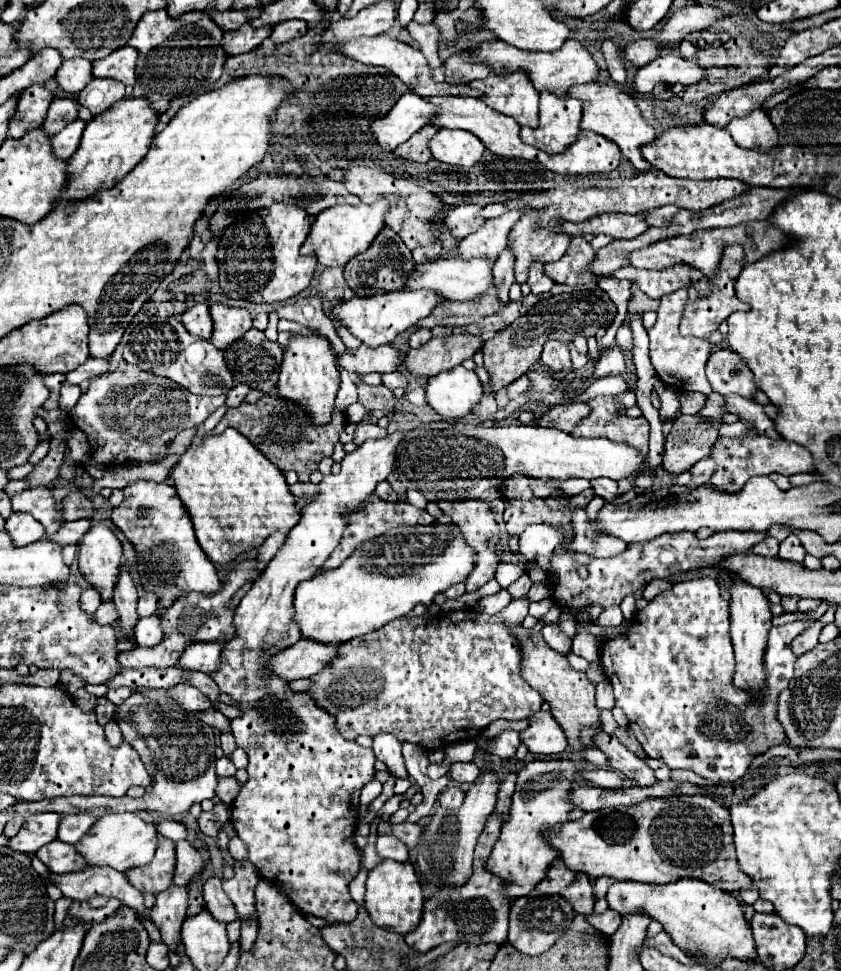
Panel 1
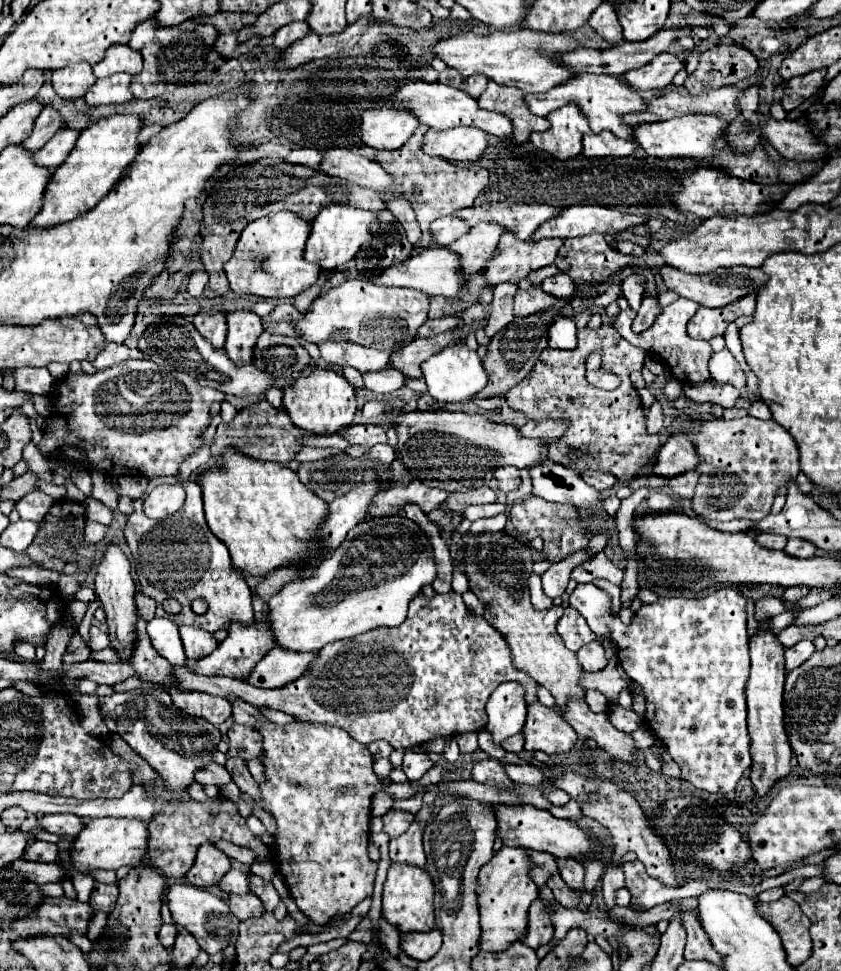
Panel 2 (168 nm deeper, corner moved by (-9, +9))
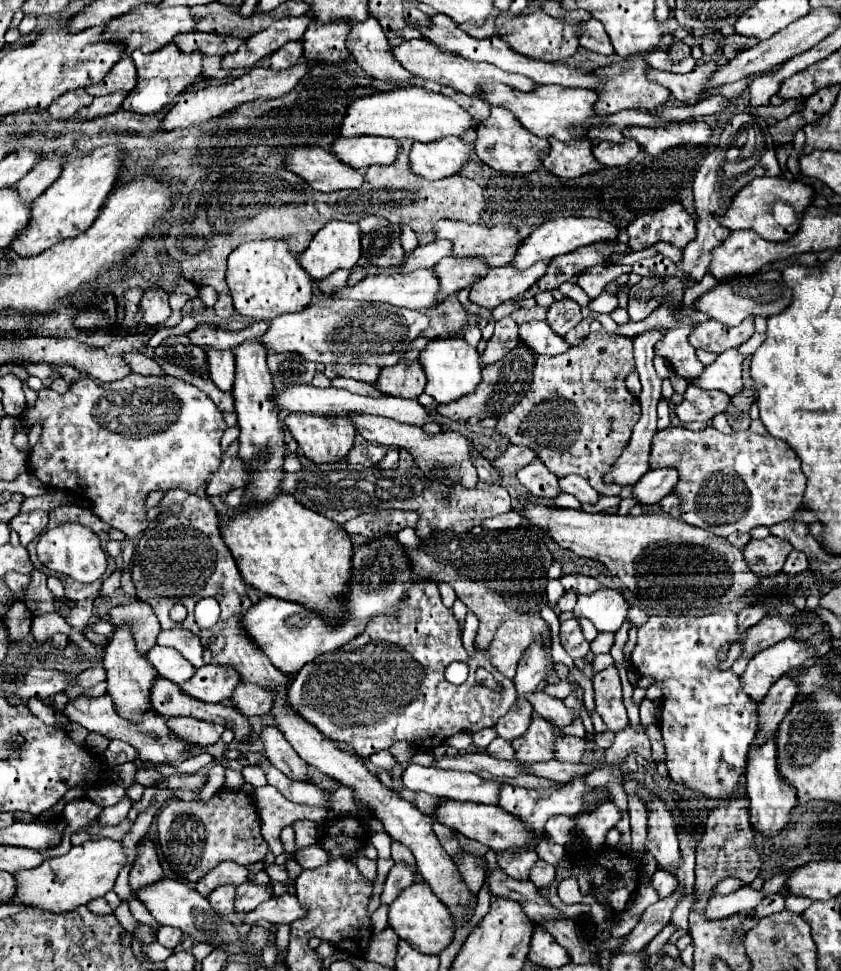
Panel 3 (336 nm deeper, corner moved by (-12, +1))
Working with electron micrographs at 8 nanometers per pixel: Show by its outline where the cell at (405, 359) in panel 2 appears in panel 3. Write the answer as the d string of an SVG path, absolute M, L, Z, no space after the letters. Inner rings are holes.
M418 360L400 362L390 368L382 368L376 384L388 396L418 398L424 392L426 374L422 372L422 364Z

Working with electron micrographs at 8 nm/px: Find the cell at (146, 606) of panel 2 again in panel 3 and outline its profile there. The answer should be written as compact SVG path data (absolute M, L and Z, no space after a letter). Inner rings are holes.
M132 600L128 604L116 606L108 610L108 616L114 626L118 624L132 624L136 644L140 646L142 652L146 652L150 646L156 644L156 636L160 634L160 624L158 618L154 616L152 608L146 602Z

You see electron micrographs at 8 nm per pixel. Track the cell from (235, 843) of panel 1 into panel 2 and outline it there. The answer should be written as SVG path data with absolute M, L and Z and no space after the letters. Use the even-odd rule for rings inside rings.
M189 796L171 798L149 822L149 864L169 878L183 878L195 862L195 852L205 842L227 840L237 846L249 846L255 850L257 860L269 860L267 846L259 842L251 830L247 830L245 818L237 812L237 806L225 796L215 796L211 802L201 804Z

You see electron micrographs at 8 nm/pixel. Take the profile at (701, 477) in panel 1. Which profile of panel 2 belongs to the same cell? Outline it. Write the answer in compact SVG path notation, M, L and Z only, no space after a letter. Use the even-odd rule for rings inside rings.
M687 472L681 474L677 478L669 480L669 488L671 488L671 496L679 496L679 498L691 498L693 490L697 486L697 476L695 472Z

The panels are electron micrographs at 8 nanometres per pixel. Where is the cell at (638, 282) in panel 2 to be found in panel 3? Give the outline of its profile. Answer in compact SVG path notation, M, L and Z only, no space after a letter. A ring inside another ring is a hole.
M642 278L636 286L630 288L628 314L632 322L644 320L662 298L662 280L660 278Z

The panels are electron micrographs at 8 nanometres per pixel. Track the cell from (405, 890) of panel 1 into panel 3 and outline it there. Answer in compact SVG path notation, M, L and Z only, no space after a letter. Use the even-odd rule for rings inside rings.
M424 880L404 888L398 894L398 898L390 904L388 912L390 928L422 954L440 954L452 942L454 932L450 932L450 920L452 920L450 910L438 900L438 896L430 890L430 886Z

